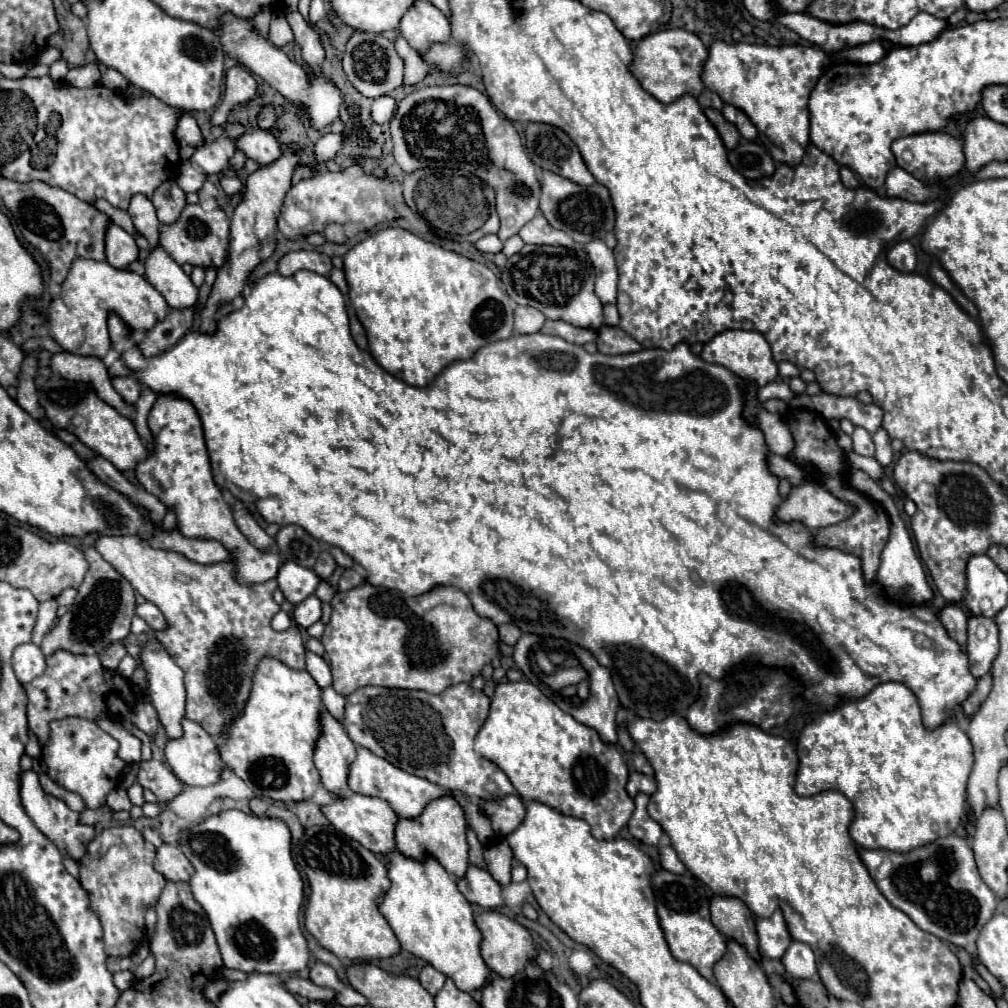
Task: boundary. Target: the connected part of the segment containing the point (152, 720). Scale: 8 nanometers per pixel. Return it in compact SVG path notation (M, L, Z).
M53 653L47 657L47 669L37 679L23 685L27 695L27 723L29 729L39 737L41 743L47 741L49 723L63 717L83 717L95 721L95 717L115 717L121 719L123 711L133 721L135 727L153 735L157 731L157 713L153 705L137 701L133 687L117 671L107 671L101 667L99 657L75 657L71 653Z

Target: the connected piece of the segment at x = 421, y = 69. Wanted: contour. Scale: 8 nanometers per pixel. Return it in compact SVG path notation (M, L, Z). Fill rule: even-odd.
M401 35L395 37L395 49L399 57L405 61L405 85L415 85L429 71L433 71L433 69L427 69L427 65L423 65L423 59L419 57L419 53Z

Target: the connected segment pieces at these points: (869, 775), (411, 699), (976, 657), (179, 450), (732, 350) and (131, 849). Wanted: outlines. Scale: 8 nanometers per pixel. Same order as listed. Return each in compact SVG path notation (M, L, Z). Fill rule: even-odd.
M881 683L873 691L869 691L865 697L853 699L853 701L851 699L839 701L839 705L833 711L821 713L817 719L813 719L811 723L807 723L803 727L803 731L799 735L799 741L797 741L797 755L799 755L799 769L797 769L795 793L807 797L807 795L815 795L815 793L821 793L821 791L827 791L827 789L841 791L853 803L853 809L855 809L855 819L849 825L849 835L857 845L861 845L865 849L891 849L891 851L905 853L907 849L915 849L919 845L927 845L927 841L935 841L935 837L943 837L943 833L953 833L957 829L957 825L961 823L963 815L965 815L965 799L967 799L965 789L967 789L967 779L969 779L969 773L971 773L971 767L973 767L971 741L969 741L967 733L959 727L955 717L949 717L937 729L927 729L921 723L917 697L903 683Z
M469 683L451 685L439 695L369 685L347 695L343 725L353 743L371 749L375 755L407 773L423 777L449 791L459 789L471 797L495 799L511 795L515 789L495 763L477 757L473 751L473 739L487 719L489 705L491 699ZM487 783L495 783L499 793L487 791Z
M969 617L969 639L967 639L967 655L969 669L975 679L981 679L991 671L991 665L999 653L999 631L993 619L989 617Z
M159 395L147 423L153 433L155 449L147 455L145 461L139 461L135 467L135 475L141 487L147 493L159 497L167 509L173 509L173 513L177 515L177 529L183 537L215 539L227 545L227 549L235 553L233 563L237 567L239 581L251 585L273 579L279 571L281 559L273 551L261 553L259 549L255 549L237 529L233 513L223 499L221 489L213 481L209 455L203 439L203 427L195 407L185 399L177 399L175 395Z
M723 331L723 333L717 333L711 341L707 341L703 345L701 359L707 361L707 363L723 365L725 369L735 373L737 377L755 381L759 387L775 381L775 377L777 377L777 365L771 357L769 343L757 331Z
M109 827L93 837L79 863L79 881L89 893L91 909L103 921L107 955L131 957L145 937L145 913L157 905L165 877L153 869L155 847L135 827Z

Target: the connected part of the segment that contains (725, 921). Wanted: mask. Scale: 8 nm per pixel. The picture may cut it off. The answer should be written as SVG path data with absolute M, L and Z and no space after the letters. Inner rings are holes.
M715 895L709 905L713 925L729 939L743 943L753 959L761 959L757 951L757 933L755 933L755 915L747 905L737 897L719 897Z

